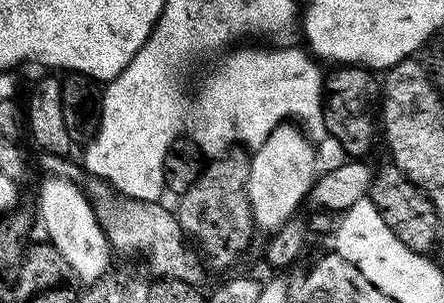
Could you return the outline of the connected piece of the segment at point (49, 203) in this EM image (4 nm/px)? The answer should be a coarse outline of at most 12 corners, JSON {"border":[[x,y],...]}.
{"border":[[45,178],[36,202],[45,238],[84,285],[112,249],[75,180]]}

